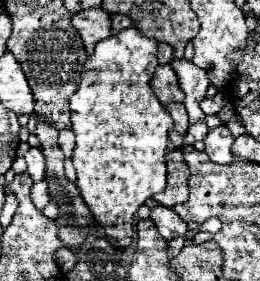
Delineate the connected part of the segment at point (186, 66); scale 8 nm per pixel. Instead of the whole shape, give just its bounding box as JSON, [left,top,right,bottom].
[170,57,210,125]

